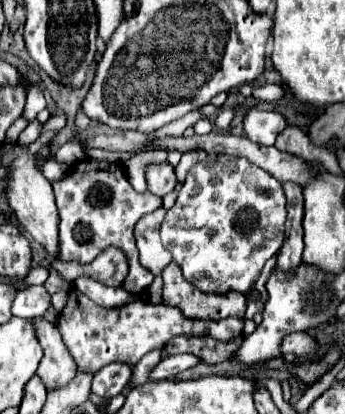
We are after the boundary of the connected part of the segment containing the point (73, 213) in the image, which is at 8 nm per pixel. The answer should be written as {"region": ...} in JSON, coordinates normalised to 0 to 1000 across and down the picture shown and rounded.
{"region":[[[243,384],[209,403],[209,413],[151,437],[162,466],[162,495],[174,519],[174,630],[220,630],[261,635],[272,630],[307,597],[342,597],[365,611],[377,659],[354,684],[354,698],[412,713],[435,688],[446,664],[417,650],[400,630],[400,601],[388,582],[388,543],[423,514],[470,500],[470,476],[423,461],[400,466],[377,447],[359,403],[348,394],[313,394],[284,384]]]}

